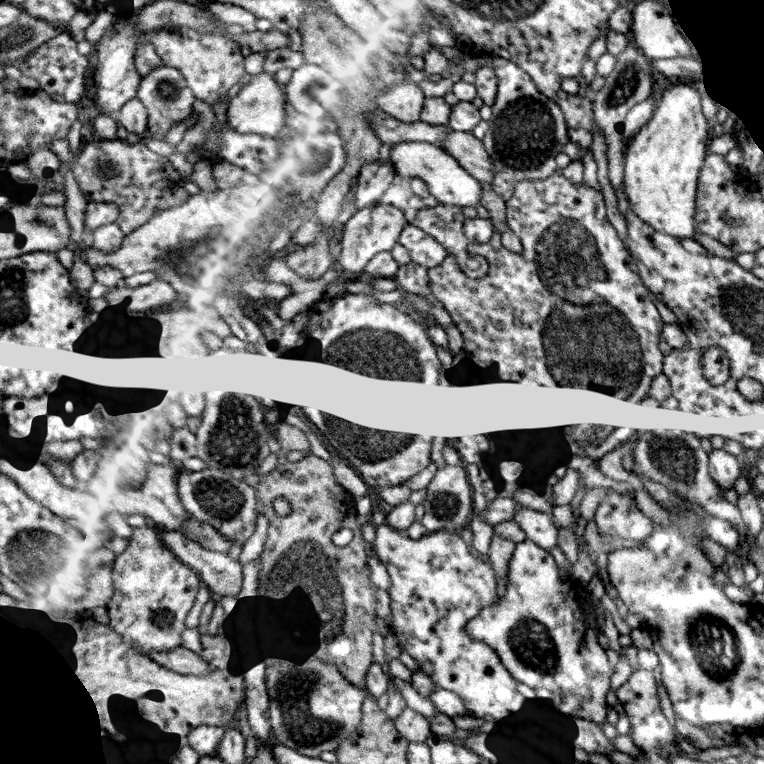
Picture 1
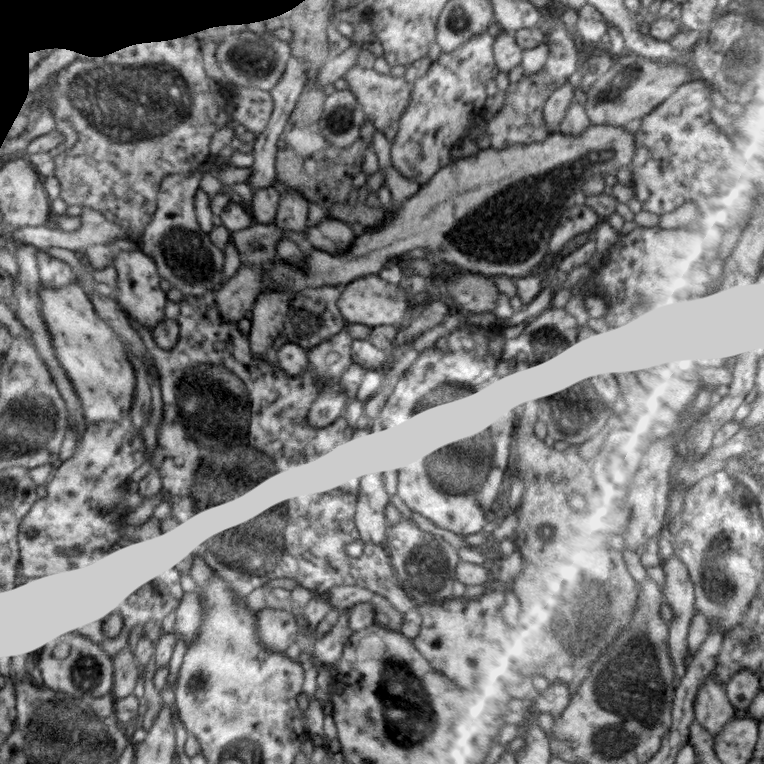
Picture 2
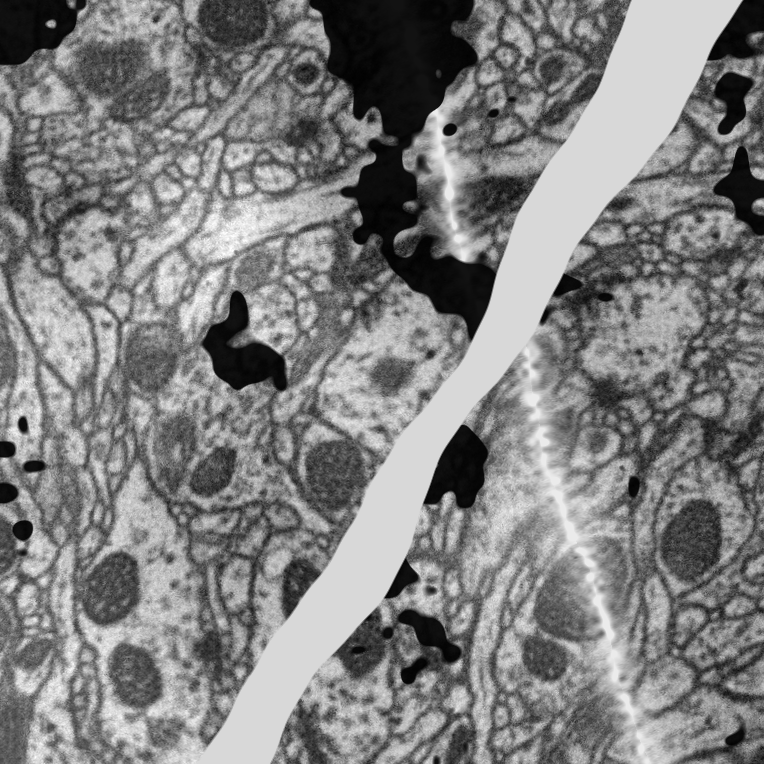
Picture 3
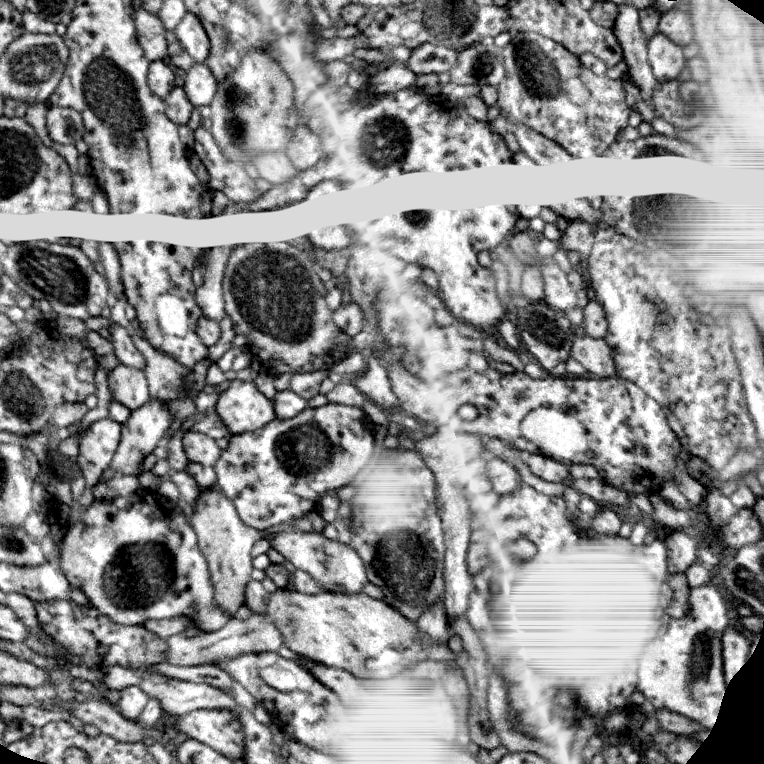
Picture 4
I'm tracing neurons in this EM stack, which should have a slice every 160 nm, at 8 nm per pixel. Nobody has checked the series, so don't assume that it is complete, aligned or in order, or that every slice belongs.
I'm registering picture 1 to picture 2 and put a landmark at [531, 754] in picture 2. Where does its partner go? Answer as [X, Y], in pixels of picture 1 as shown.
[417, 698]

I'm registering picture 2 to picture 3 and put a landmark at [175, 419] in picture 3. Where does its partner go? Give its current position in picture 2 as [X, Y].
[239, 476]

